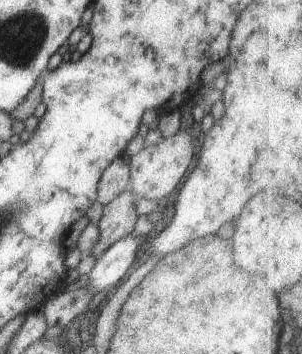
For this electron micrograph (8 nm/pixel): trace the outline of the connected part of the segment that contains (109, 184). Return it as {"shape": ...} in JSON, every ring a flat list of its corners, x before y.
{"shape":[[123,155,115,158,108,168,100,175,97,184,97,201,105,207,123,192,130,190,130,156]]}

